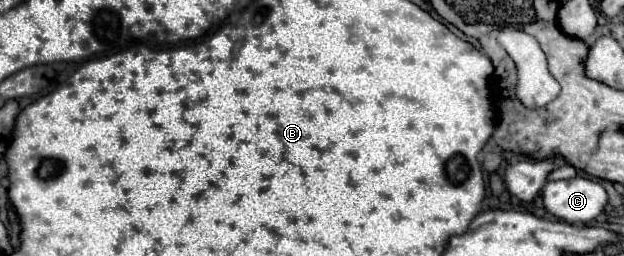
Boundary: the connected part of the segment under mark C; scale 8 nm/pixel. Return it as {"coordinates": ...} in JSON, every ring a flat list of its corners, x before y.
{"coordinates":[[576,176,572,180,554,180,544,186,542,192,546,210,566,222,590,224,608,204,602,184]]}

